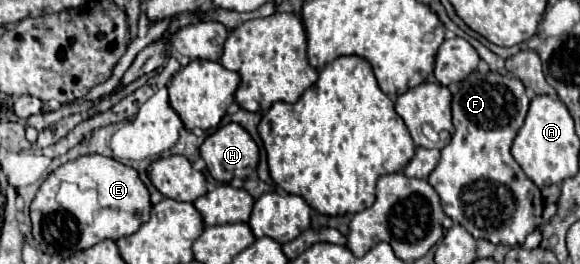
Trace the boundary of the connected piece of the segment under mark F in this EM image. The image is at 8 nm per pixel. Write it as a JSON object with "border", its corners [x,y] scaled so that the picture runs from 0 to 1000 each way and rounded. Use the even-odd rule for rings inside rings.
{"border":[[[814,273],[800,303],[776,326],[779,348],[779,462],[783,515],[769,561],[762,561],[762,591],[755,629],[741,652],[738,689],[755,727],[762,758],[766,803],[790,848],[797,848],[817,902],[845,909],[848,924],[869,932],[900,932],[910,879],[931,864],[934,848],[934,742],[931,720],[907,674],[900,636],[879,583],[883,530],[897,477],[903,470],[903,439],[910,424],[910,364],[907,333],[893,295],[876,295],[859,273]]]}

